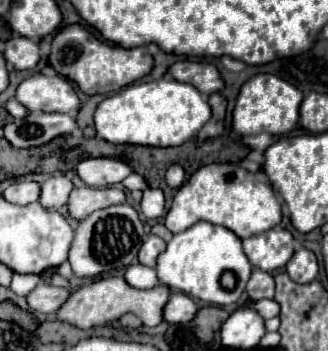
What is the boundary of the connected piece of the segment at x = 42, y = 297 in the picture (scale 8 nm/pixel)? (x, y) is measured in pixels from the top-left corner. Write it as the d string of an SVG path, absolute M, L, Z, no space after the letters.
M40 283L26 299L34 311L56 313L62 307L62 303L68 299L68 295L70 295L70 291L64 287L52 287L52 285Z

